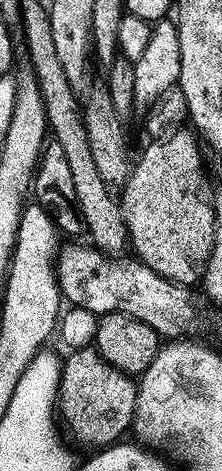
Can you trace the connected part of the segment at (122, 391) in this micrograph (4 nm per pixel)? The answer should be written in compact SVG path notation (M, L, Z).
M95 349L73 350L67 356L69 358L63 359L60 368L60 390L56 394L58 418L63 429L65 426L69 436L80 446L103 448L119 443L129 433L132 417L136 411L137 383L129 375L108 363Z

